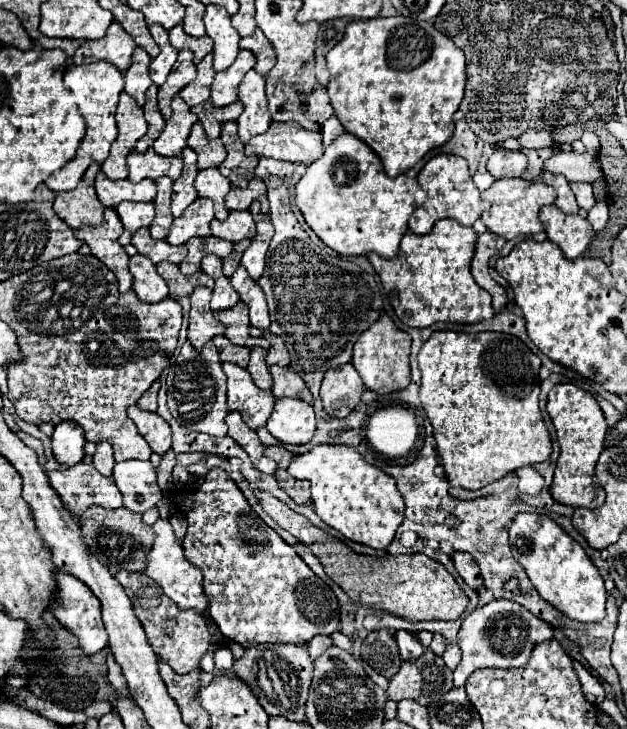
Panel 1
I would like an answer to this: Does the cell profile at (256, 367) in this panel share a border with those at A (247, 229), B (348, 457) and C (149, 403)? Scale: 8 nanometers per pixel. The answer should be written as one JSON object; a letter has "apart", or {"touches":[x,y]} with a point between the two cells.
{"A":"apart","B":"apart","C":"apart"}

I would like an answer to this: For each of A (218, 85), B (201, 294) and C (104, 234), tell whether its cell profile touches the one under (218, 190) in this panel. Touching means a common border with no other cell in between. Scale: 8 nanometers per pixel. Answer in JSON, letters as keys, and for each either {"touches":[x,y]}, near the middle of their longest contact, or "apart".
{"A":"apart","B":"apart","C":"apart"}

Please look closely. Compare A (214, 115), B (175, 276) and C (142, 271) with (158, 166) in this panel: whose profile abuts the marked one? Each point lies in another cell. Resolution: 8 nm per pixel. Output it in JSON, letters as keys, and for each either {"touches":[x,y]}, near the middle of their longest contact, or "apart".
{"A":"apart","B":"apart","C":"apart"}

